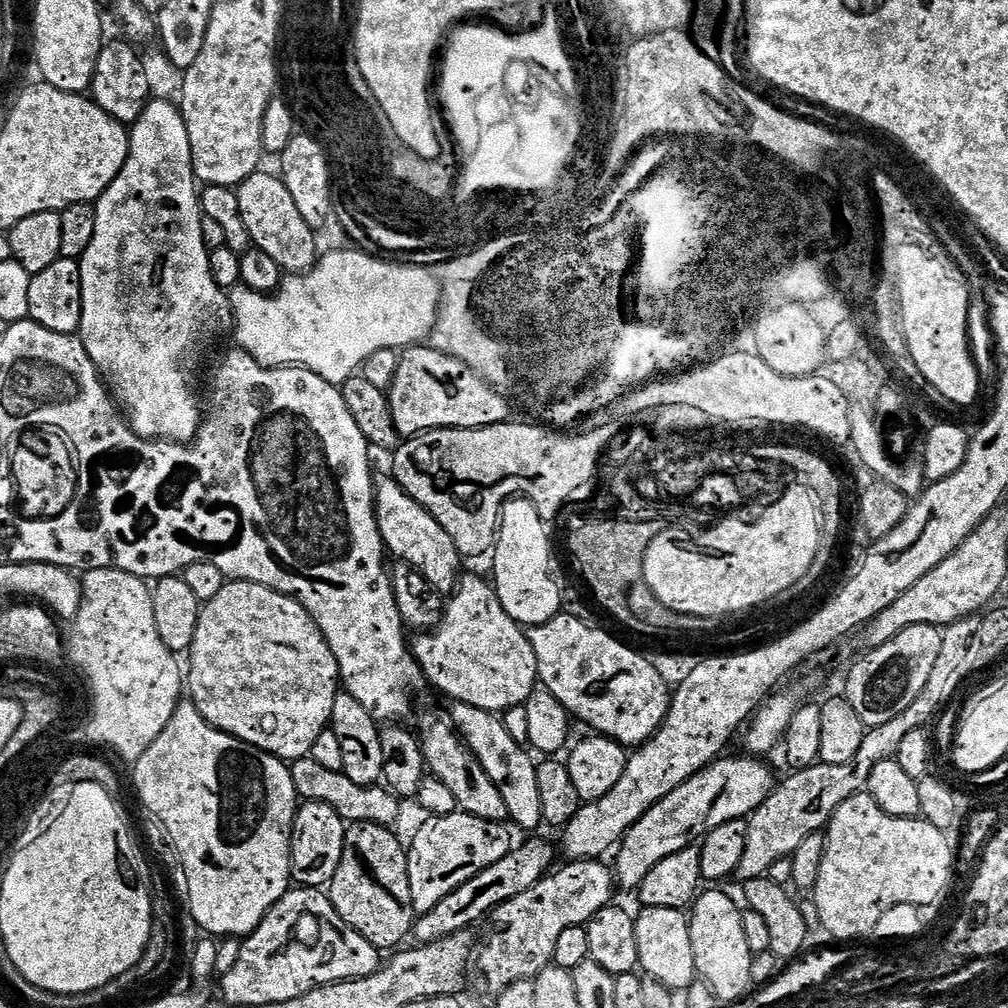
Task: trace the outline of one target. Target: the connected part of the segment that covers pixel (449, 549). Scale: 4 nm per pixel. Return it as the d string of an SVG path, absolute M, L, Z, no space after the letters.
M387 478L375 485L376 490L376 518L380 523L380 533L384 539L384 547L389 553L397 557L397 561L409 564L416 569L435 591L441 594L455 593L458 581L461 579L460 563L462 557L456 549L456 543L450 538L446 530L434 519L429 512L406 490L402 490L395 478Z

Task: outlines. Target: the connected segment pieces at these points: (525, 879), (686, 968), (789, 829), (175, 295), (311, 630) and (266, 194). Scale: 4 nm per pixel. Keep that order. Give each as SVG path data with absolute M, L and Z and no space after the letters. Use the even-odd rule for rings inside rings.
M532 840L529 844L513 847L502 862L494 862L486 870L482 870L470 882L466 882L434 908L421 915L412 925L412 936L417 945L432 944L435 940L442 940L445 936L455 936L468 930L471 924L495 912L496 907L505 904L507 900L518 898L526 890L530 890L539 880L544 879L553 871L557 863L556 852L544 840Z
M644 908L641 913L636 916L640 968L668 989L687 990L698 979L689 913L679 908Z
M933 671L930 681L906 714L894 718L894 722L886 722L886 726L878 726L865 731L862 750L854 754L854 758L845 764L825 764L817 762L808 768L793 771L793 776L788 776L779 783L779 786L768 796L764 805L752 813L748 820L748 838L746 854L742 856L738 873L741 881L753 880L759 876L768 876L774 862L787 860L795 854L798 846L806 842L815 832L824 832L832 815L839 810L844 802L850 798L861 795L867 789L868 779L874 774L874 768L880 762L886 762L897 755L900 745L905 741L906 734L925 727L928 719L934 715L942 703L951 699L961 687L963 679L956 676L956 680L948 680L953 688L944 684L948 676L944 672ZM948 688L948 692L944 692Z
M156 98L136 123L131 125L128 141L128 161L122 166L118 178L110 182L110 186L95 201L96 229L94 242L80 257L80 273L82 274L82 322L80 323L79 339L84 341L86 354L95 362L96 369L107 387L114 393L114 399L122 409L129 425L145 440L167 440L174 444L187 444L196 438L202 423L202 404L196 397L196 371L200 368L200 359L208 352L208 347L219 336L233 331L232 302L229 293L220 288L212 273L210 249L206 246L202 234L204 213L200 206L201 189L195 176L194 158L191 152L190 134L181 109L163 98Z
M232 580L225 583L222 590L218 592L213 600L207 601L201 607L200 618L198 620L198 630L194 636L194 642L190 649L192 665L186 668L186 688L192 691L191 703L206 718L210 726L217 728L219 732L230 734L242 742L252 744L256 748L261 748L271 756L276 756L279 760L291 762L293 760L305 759L311 753L312 748L318 742L318 738L332 724L332 711L336 701L336 693L341 691L342 681L340 678L340 666L322 630L316 625L314 618L307 610L296 601L294 596L287 596L281 592L270 590L261 584L246 582L245 580Z
M259 170L242 181L235 189L235 194L242 210L242 222L246 222L249 241L270 254L270 258L274 258L274 262L278 262L285 273L303 274L312 271L318 259L318 236L298 212L298 205L283 179L279 175L271 176L266 170Z

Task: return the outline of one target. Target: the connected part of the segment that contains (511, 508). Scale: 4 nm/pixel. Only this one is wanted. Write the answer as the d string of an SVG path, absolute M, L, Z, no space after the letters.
M513 498L504 505L500 514L500 530L494 549L496 560L496 580L494 587L506 614L521 626L545 624L561 615L564 604L564 592L560 589L560 580L556 577L556 556L552 553L552 536L548 533L549 525L540 514L539 508L527 498Z

